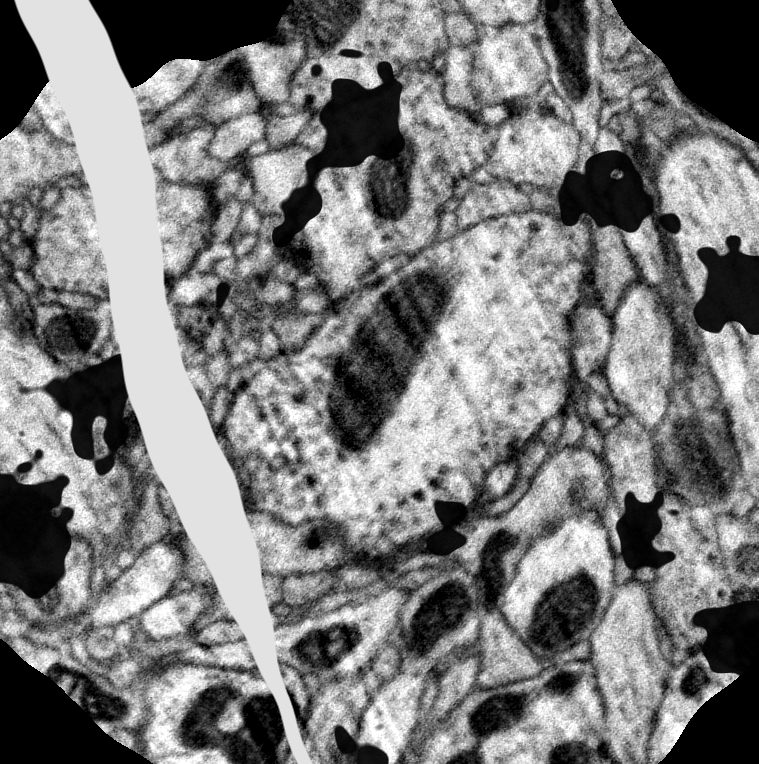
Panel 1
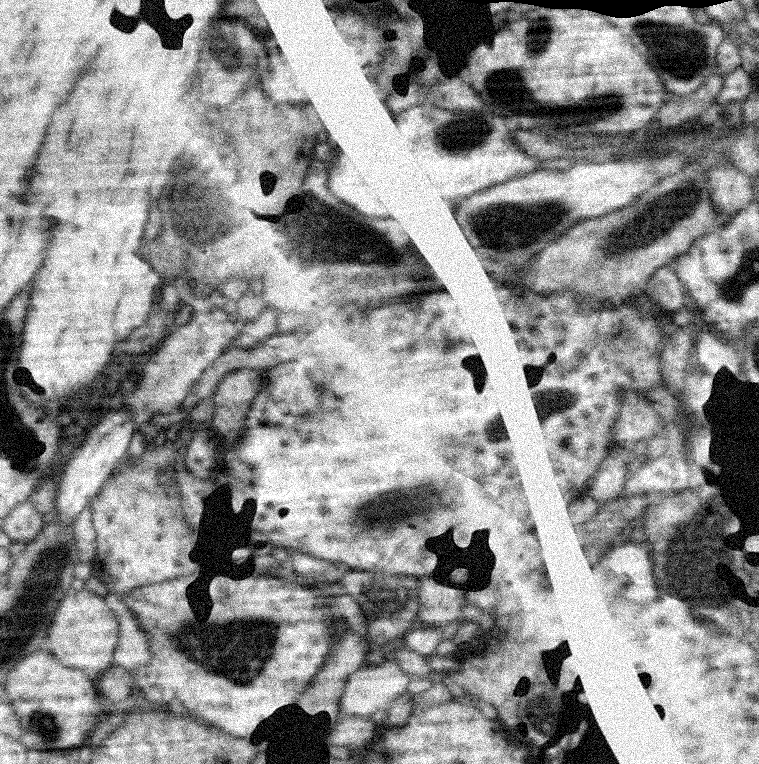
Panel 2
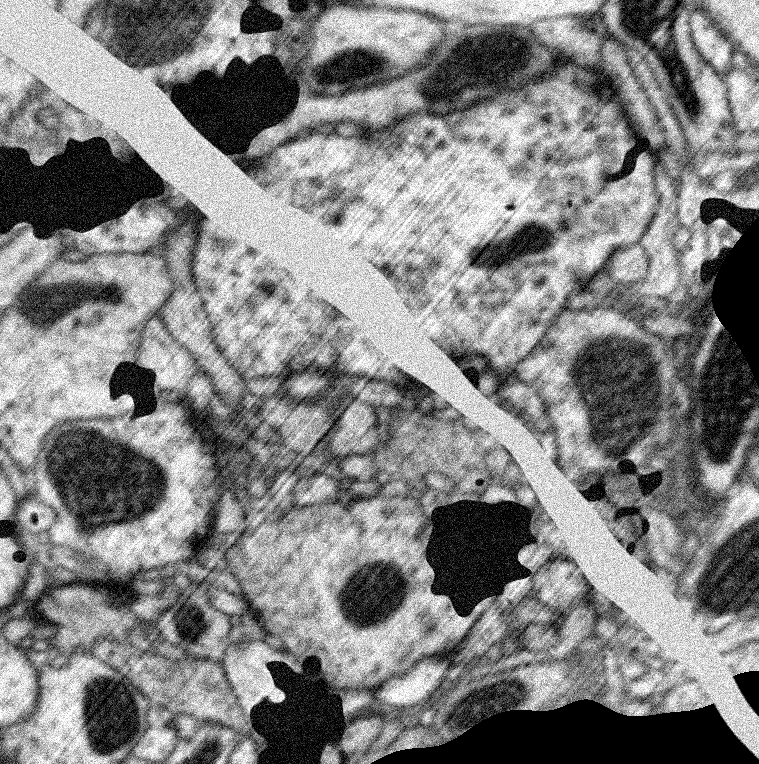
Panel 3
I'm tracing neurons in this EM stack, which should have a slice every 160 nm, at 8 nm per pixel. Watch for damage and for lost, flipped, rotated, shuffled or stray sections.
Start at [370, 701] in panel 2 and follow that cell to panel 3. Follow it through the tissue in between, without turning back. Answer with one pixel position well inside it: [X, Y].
[309, 492]

